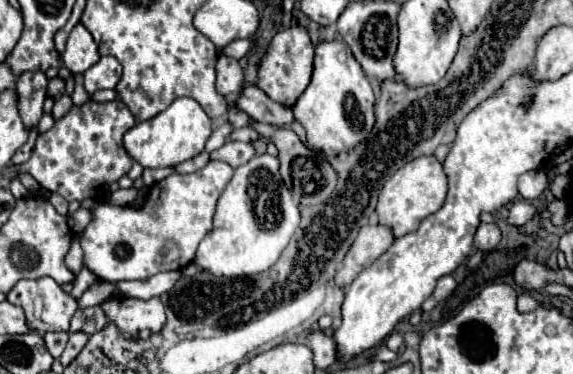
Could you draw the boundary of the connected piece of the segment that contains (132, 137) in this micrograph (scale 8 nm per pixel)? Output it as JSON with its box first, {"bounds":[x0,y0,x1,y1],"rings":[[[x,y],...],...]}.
{"bounds":[124,98,212,168],"rings":[[[176,98],[164,112],[136,124],[124,136],[126,152],[144,168],[170,168],[198,156],[212,134],[212,122],[192,98]]]}

